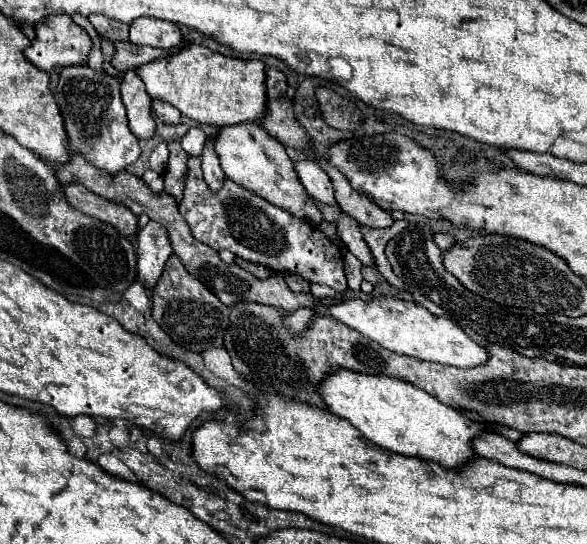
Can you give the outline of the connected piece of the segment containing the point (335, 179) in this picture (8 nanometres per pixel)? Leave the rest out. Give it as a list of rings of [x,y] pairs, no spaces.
[[[320,159],[320,167],[330,175],[332,183],[334,183],[334,191],[336,191],[336,201],[338,201],[338,205],[340,205],[340,209],[344,213],[348,213],[360,225],[366,225],[366,227],[384,229],[384,227],[390,227],[394,223],[394,219],[392,219],[392,215],[388,211],[374,205],[366,195],[354,191],[350,187],[350,183],[346,181],[346,177],[342,177],[342,173],[338,169],[332,169],[322,159]]]

